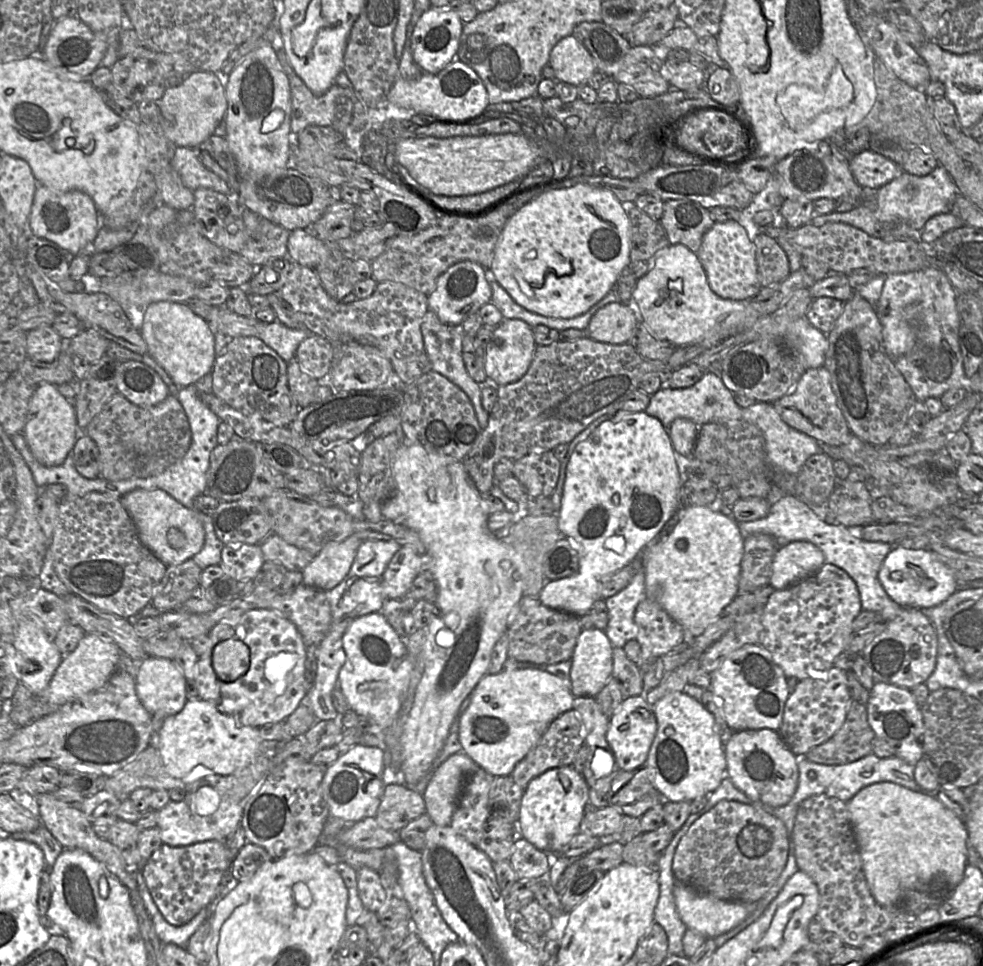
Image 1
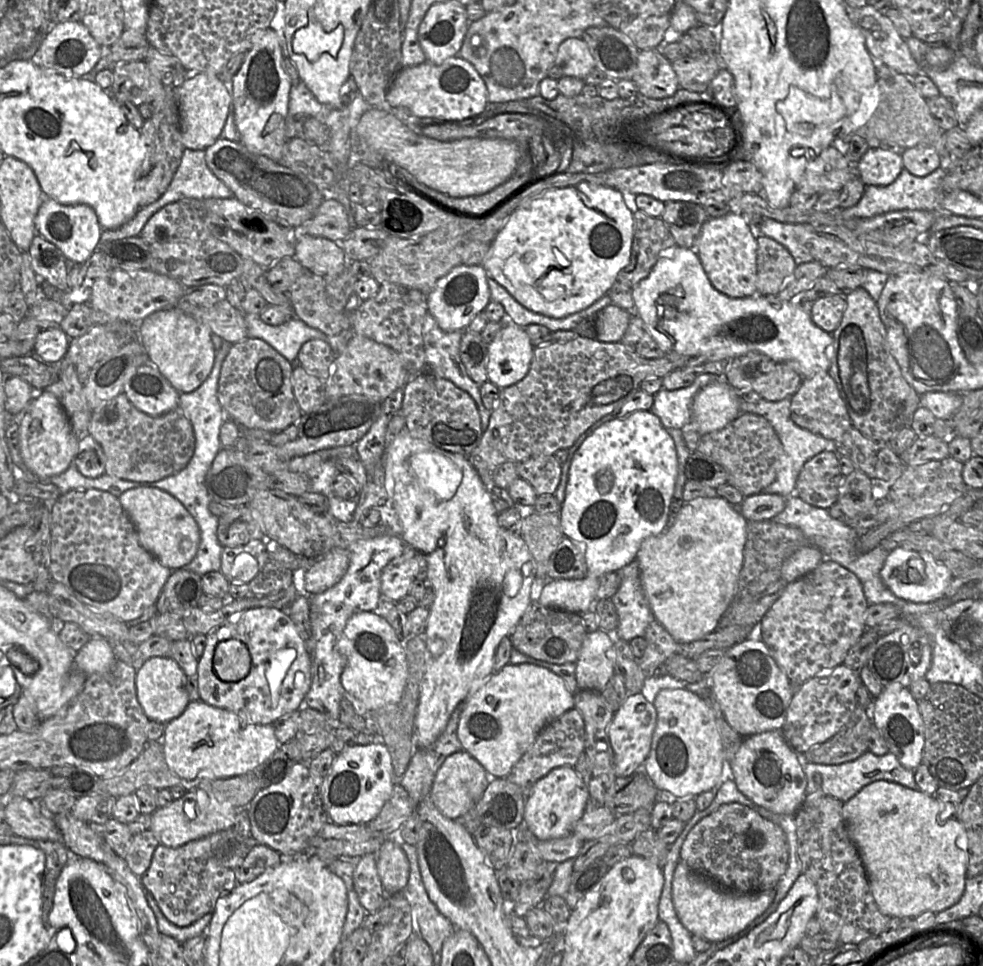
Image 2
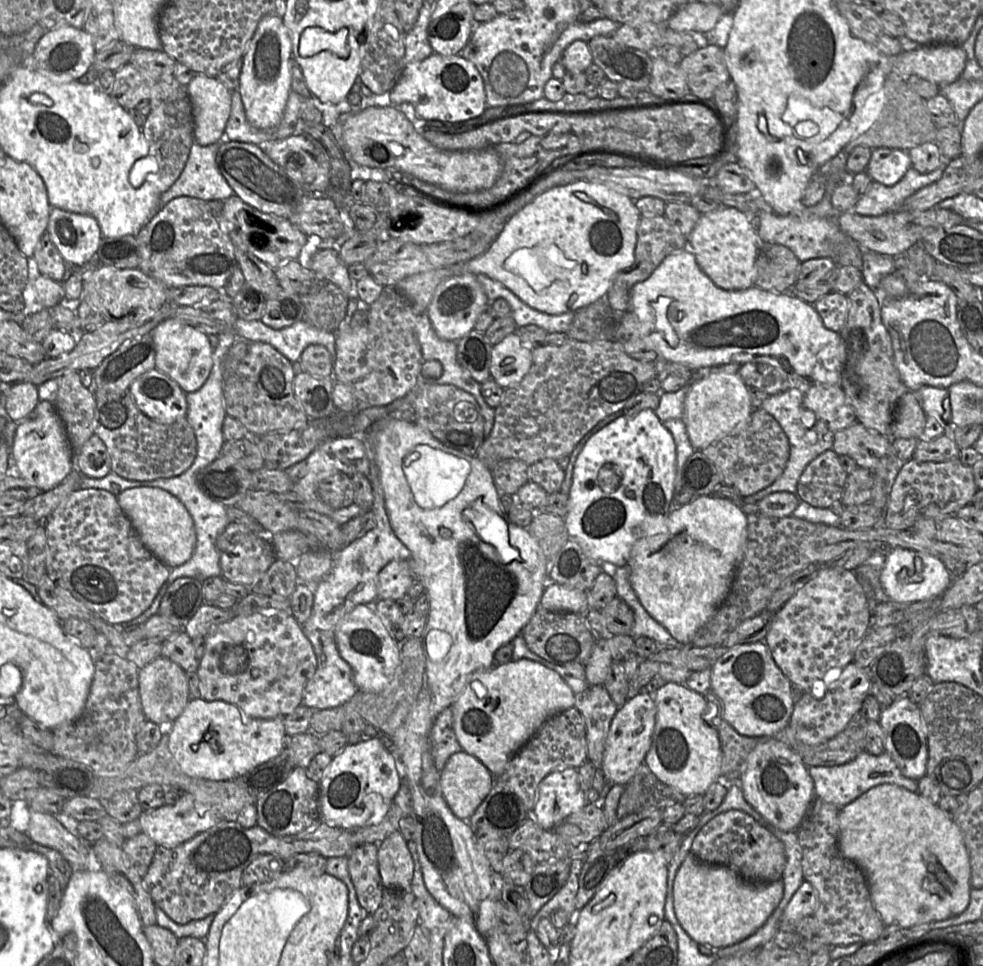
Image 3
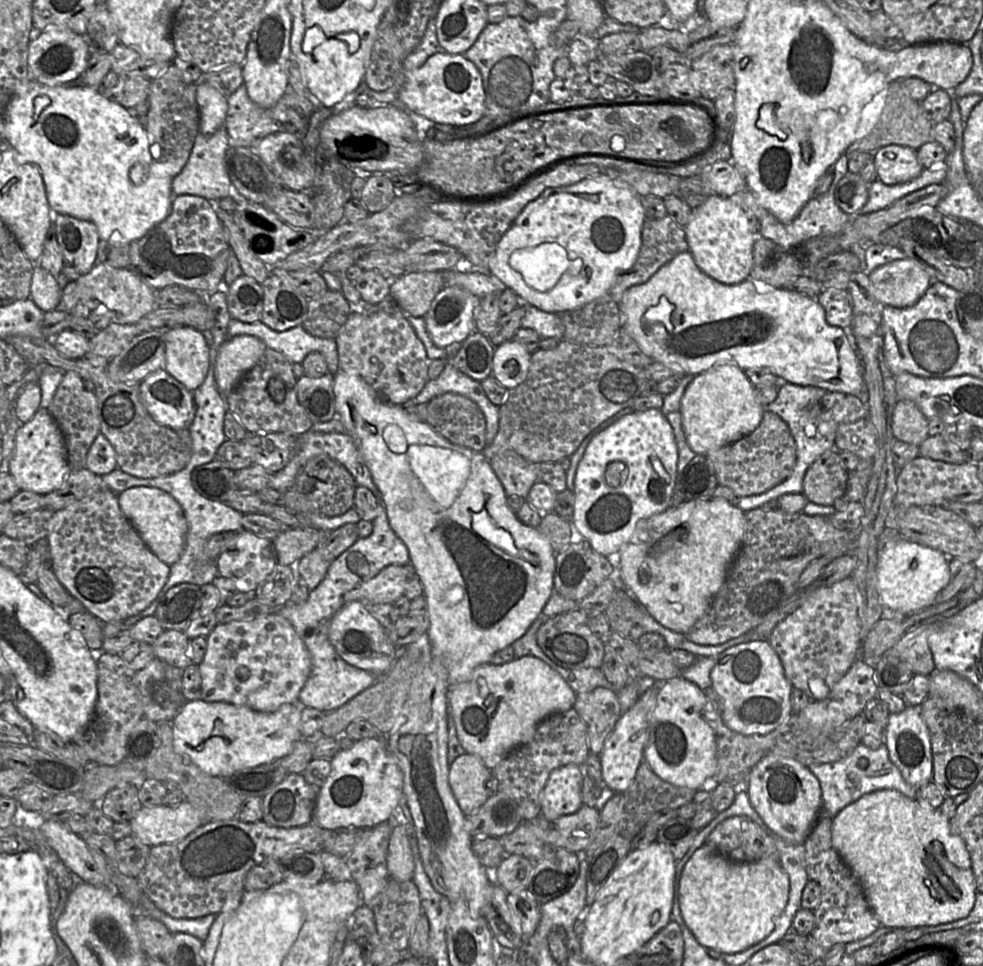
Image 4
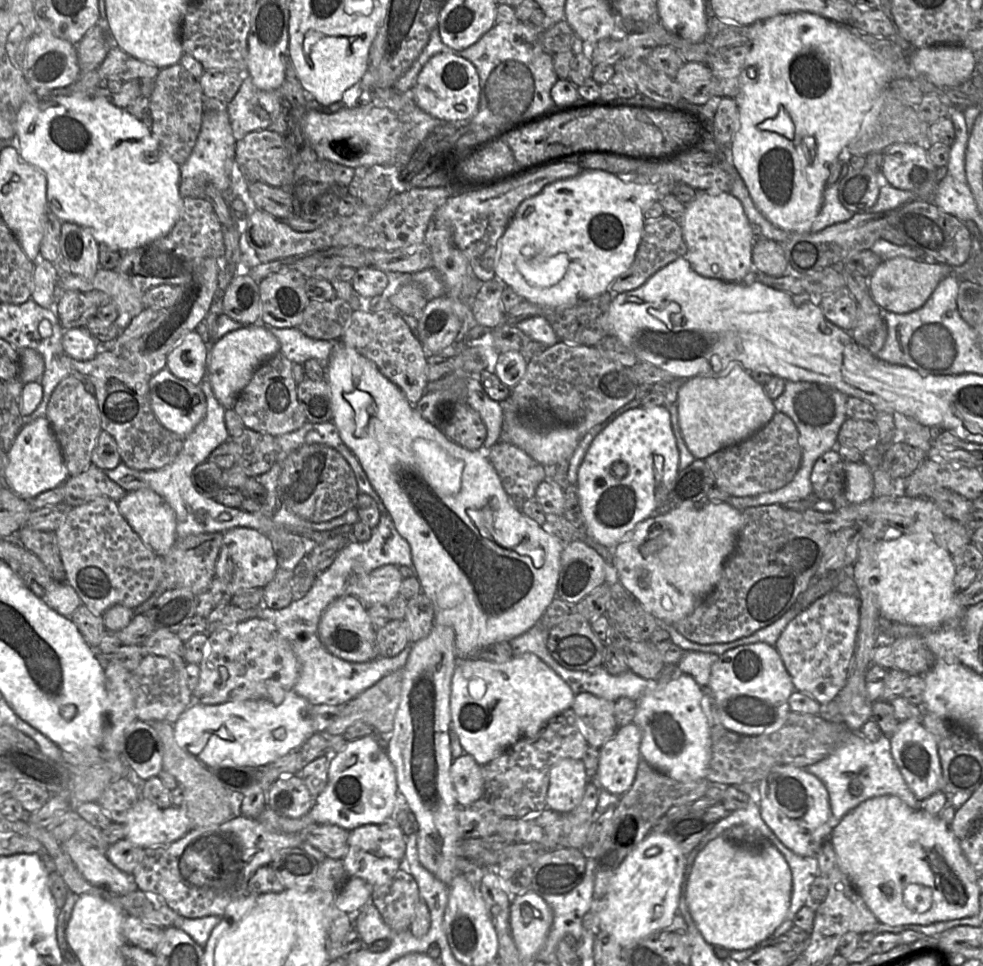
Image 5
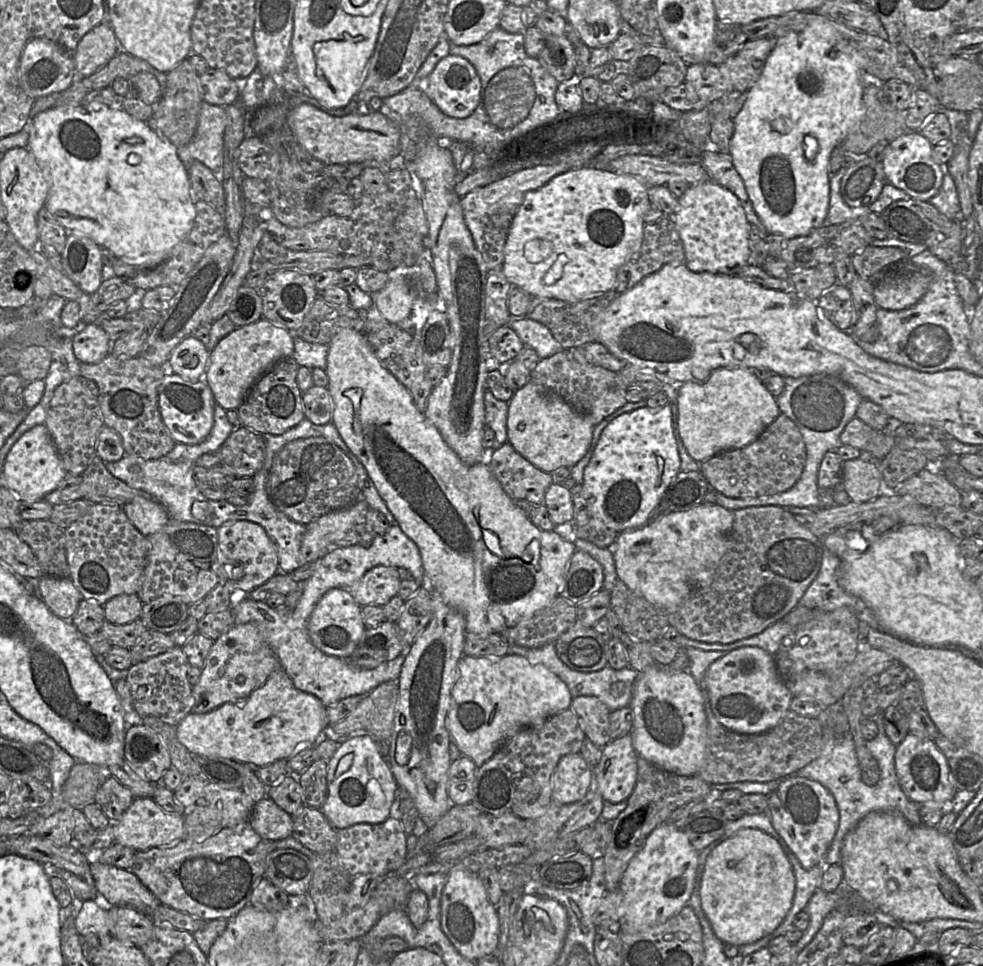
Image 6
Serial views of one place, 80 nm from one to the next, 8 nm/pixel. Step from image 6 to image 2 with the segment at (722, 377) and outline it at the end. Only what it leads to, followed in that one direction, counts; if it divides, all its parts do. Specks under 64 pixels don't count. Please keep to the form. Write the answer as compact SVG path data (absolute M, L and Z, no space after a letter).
M725 380L703 387L692 402L691 425L702 436L720 430L740 414L740 397Z

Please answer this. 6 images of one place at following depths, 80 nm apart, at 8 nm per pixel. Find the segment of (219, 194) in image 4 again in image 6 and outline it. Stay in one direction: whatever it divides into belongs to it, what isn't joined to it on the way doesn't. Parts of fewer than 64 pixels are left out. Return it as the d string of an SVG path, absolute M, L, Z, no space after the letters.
M201 104L198 125L193 139L178 148L178 155L187 171L197 160L207 166L216 179L223 184L223 148L227 126L226 107Z

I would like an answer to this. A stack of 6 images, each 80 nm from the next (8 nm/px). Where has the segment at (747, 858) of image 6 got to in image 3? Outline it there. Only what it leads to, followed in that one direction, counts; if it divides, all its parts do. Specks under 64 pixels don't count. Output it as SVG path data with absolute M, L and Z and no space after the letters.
M691 853L680 865L673 885L674 911L682 928L698 944L708 944L716 949L731 946L754 934L765 924L782 897L781 879L771 883L750 882L732 868L703 863Z

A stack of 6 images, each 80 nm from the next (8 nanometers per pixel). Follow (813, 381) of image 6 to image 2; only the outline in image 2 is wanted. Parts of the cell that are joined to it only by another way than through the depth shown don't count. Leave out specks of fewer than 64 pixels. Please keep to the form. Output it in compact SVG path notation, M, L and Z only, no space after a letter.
M787 397L780 401L768 401L761 399L757 403L747 403L740 399L741 413L751 413L764 417L773 427L782 444L782 452L777 460L776 478L761 493L778 494L789 497L795 493L797 478L804 464L813 456L824 451L836 451L835 441L826 439L818 434L801 428L791 419L790 406L791 397Z

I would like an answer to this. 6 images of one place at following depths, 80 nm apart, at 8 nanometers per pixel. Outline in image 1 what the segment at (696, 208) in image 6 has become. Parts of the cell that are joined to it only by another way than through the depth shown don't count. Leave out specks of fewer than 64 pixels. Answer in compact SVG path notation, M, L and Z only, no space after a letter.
M730 220L715 222L703 237L698 258L706 272L709 285L719 297L730 300L750 300L761 291L756 246L746 228L739 222Z

